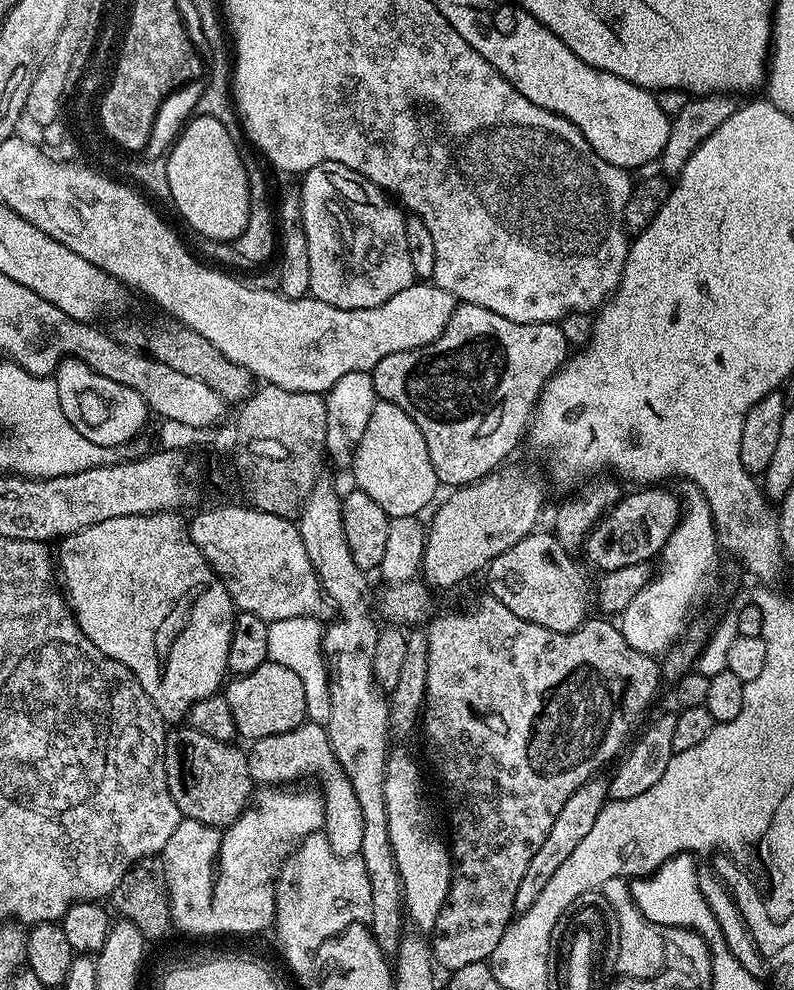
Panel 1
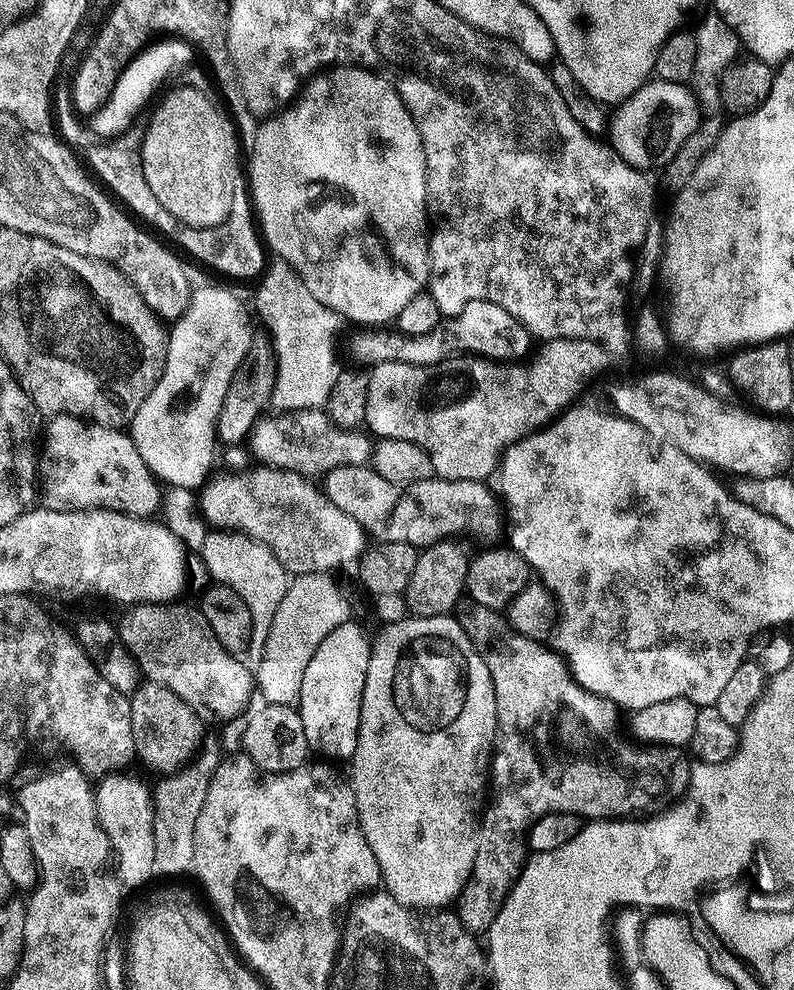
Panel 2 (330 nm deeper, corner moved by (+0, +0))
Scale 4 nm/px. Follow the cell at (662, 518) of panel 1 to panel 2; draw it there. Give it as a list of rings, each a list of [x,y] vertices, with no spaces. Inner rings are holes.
[[[344,464],[340,468],[330,470],[323,477],[322,491],[342,510],[342,514],[350,514],[358,526],[364,528],[369,537],[383,542],[400,542],[402,539],[407,544],[427,546],[439,544],[442,540],[460,538],[456,536],[473,536],[481,540],[484,546],[492,546],[497,543],[500,536],[500,506],[501,501],[497,493],[488,489],[487,483],[479,480],[420,480],[411,485],[410,492],[418,508],[420,519],[416,524],[402,532],[398,526],[390,526],[392,514],[396,510],[398,502],[404,496],[401,485],[394,482],[386,482],[382,474],[378,474],[371,466],[362,464]]]

